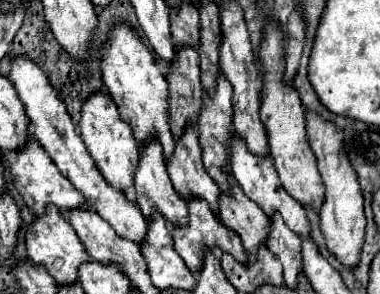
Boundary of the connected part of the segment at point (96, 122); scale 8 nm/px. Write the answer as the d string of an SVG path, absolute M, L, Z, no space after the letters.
M94 92L86 98L80 110L80 136L102 176L112 184L116 190L124 190L132 186L134 170L138 164L138 142L132 136L132 128L120 118L118 106L110 94Z

